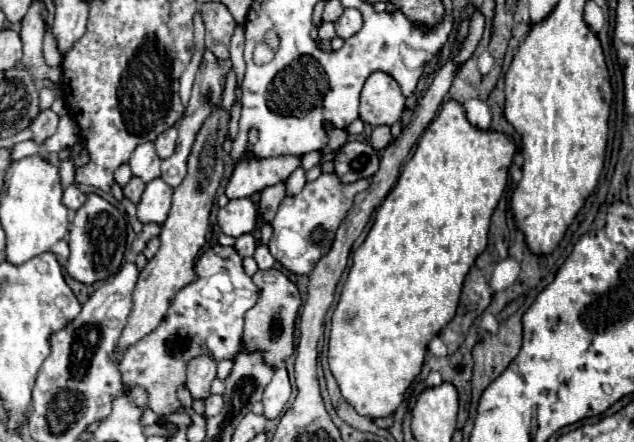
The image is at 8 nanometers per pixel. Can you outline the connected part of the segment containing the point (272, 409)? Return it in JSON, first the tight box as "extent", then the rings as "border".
{"extent":[262,366,292,420],"border":[[[280,366],[280,368],[276,368],[272,382],[264,390],[264,398],[262,398],[264,416],[270,420],[278,418],[280,412],[284,410],[286,402],[290,400],[290,394],[292,394],[292,386],[288,380],[288,372],[284,366]]]}

